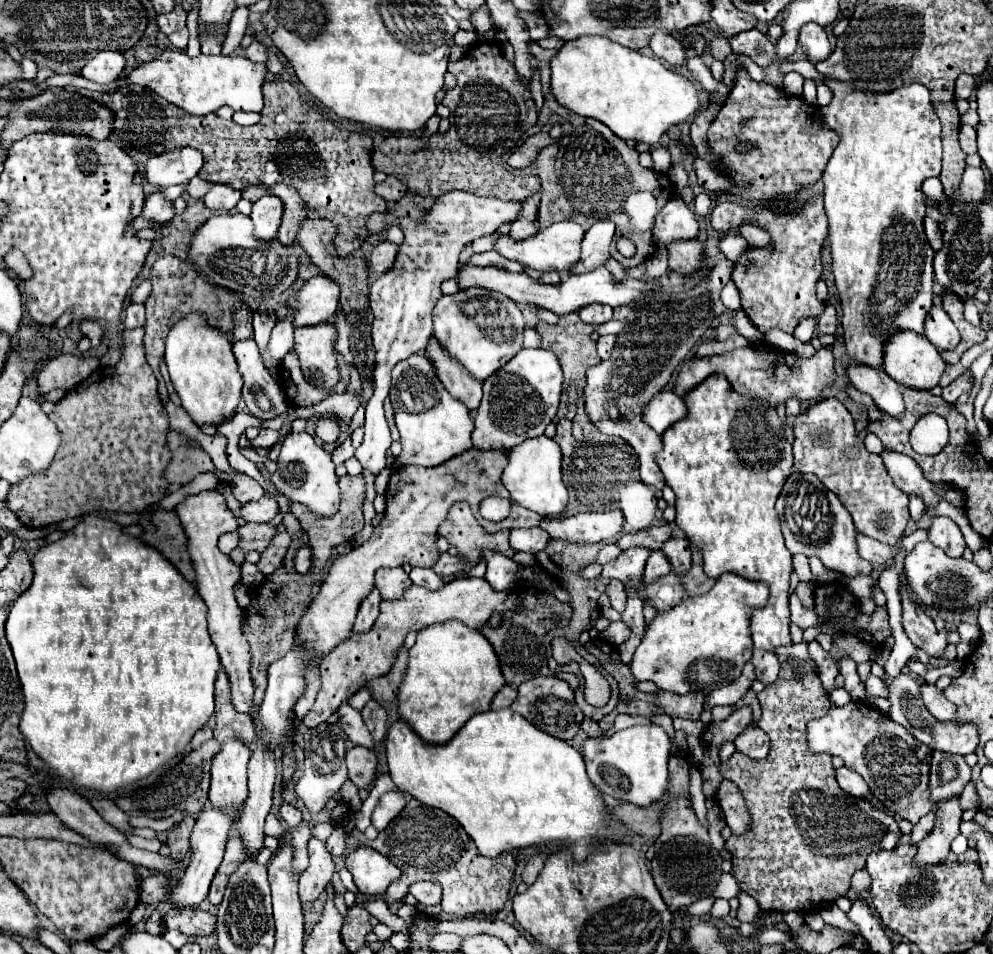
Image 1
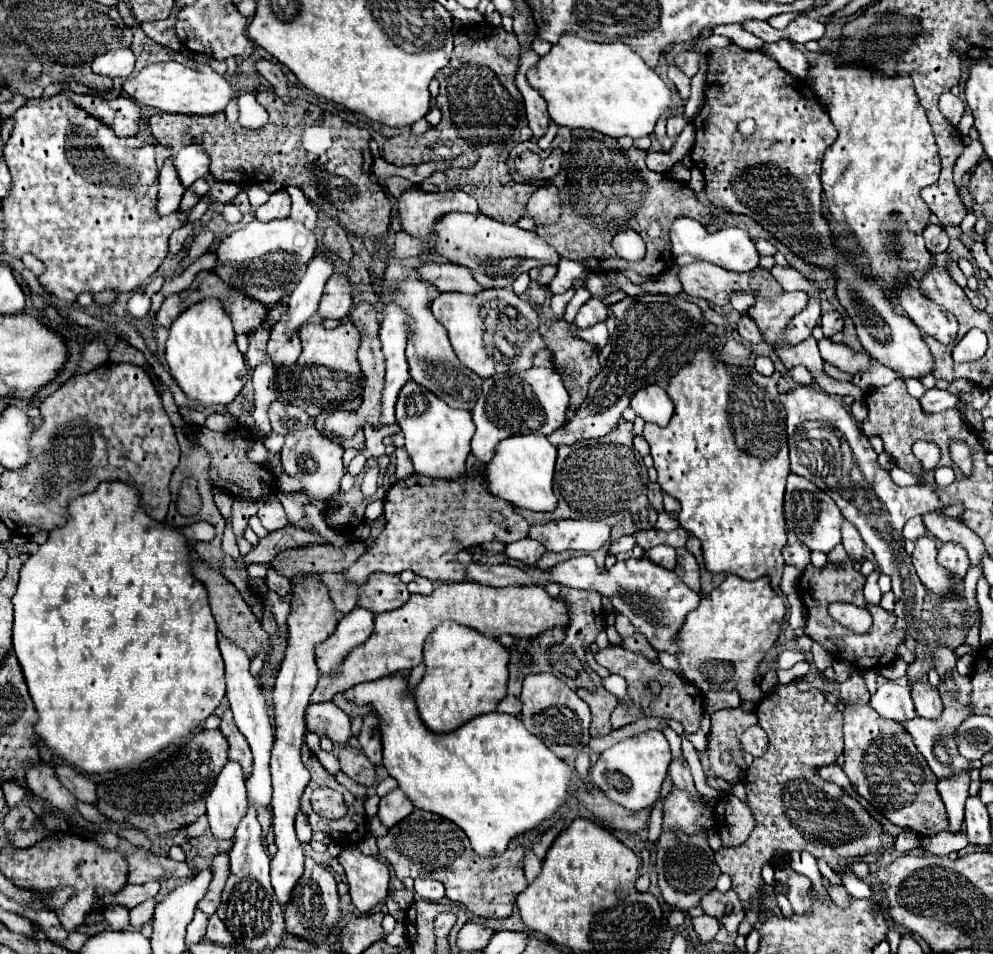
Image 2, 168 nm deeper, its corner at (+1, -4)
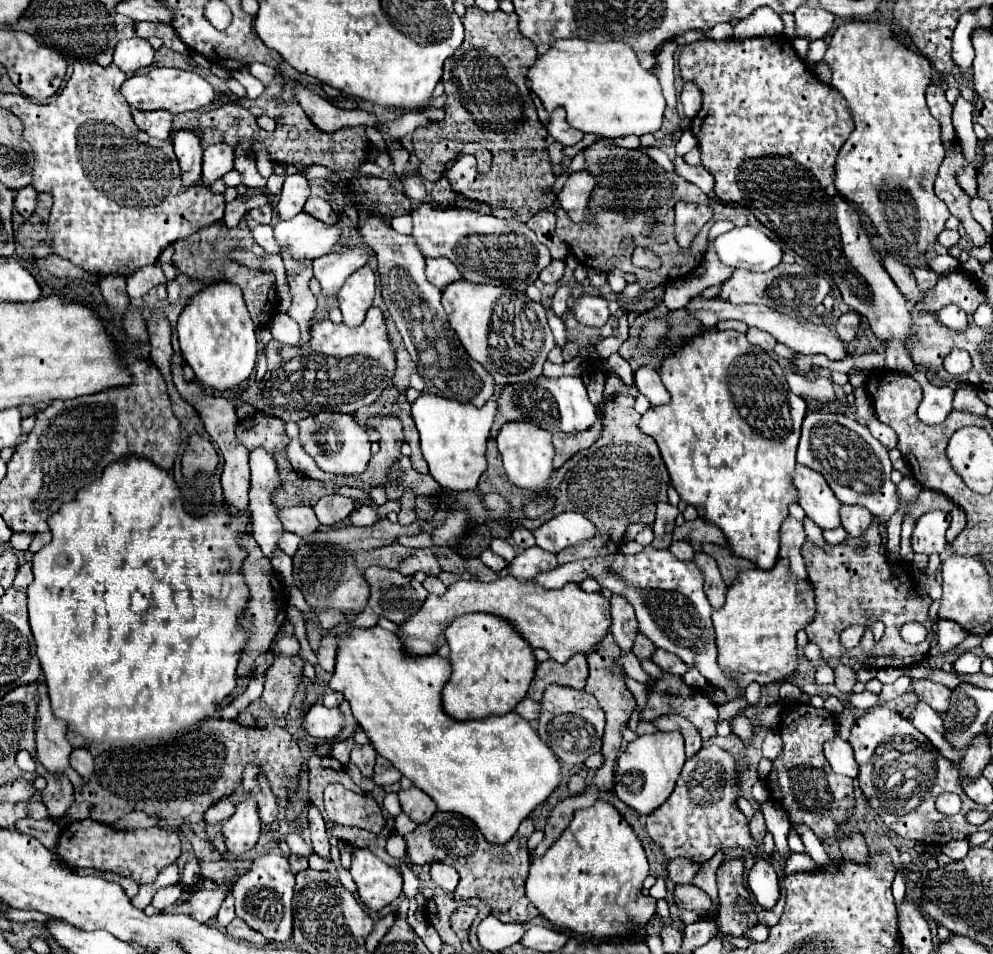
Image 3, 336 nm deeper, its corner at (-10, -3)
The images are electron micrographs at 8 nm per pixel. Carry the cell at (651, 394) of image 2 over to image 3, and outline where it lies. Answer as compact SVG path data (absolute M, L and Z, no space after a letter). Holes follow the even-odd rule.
M648 365L638 367L634 373L634 385L638 387L638 391L642 395L646 395L650 399L652 405L664 405L670 401L670 393L666 391L666 387L660 381L660 375L654 367L648 367Z

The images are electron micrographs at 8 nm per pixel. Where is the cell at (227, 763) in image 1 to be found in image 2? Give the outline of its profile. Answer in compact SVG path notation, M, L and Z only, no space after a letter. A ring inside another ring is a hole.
M227 762L215 780L207 798L209 828L215 838L233 838L233 832L247 812L247 792L243 770L235 762Z

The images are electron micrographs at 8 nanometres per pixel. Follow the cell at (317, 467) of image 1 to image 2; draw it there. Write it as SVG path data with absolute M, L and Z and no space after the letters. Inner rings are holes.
M271 402L267 408L271 426L275 432L281 432L287 438L287 444L281 450L281 464L283 470L291 476L297 478L303 484L303 494L311 502L323 502L329 500L329 496L339 492L339 480L343 476L343 448L339 440L331 440L323 436L321 432L315 430L313 418L309 418L301 408L293 406L283 406L279 402Z

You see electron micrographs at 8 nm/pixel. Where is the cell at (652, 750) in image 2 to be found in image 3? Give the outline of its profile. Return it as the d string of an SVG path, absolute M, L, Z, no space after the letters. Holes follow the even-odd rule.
M656 731L652 735L640 735L620 753L614 771L614 791L620 801L630 805L642 815L650 815L656 811L674 791L676 779L686 761L684 755L684 737L676 731L662 733Z

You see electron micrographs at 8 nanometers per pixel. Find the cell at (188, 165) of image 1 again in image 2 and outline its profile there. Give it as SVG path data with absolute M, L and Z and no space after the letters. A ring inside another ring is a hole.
M189 144L189 146L181 148L177 154L171 156L171 160L173 160L177 176L185 188L189 188L195 180L209 174L209 156L197 144Z

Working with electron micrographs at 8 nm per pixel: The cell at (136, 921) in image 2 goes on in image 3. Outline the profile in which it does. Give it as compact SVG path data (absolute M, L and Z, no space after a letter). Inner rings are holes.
M220 887L206 891L206 889L198 889L198 891L184 891L180 895L180 899L162 910L164 913L184 914L198 919L200 923L206 923L210 919L216 917L220 905L224 901L224 891Z

